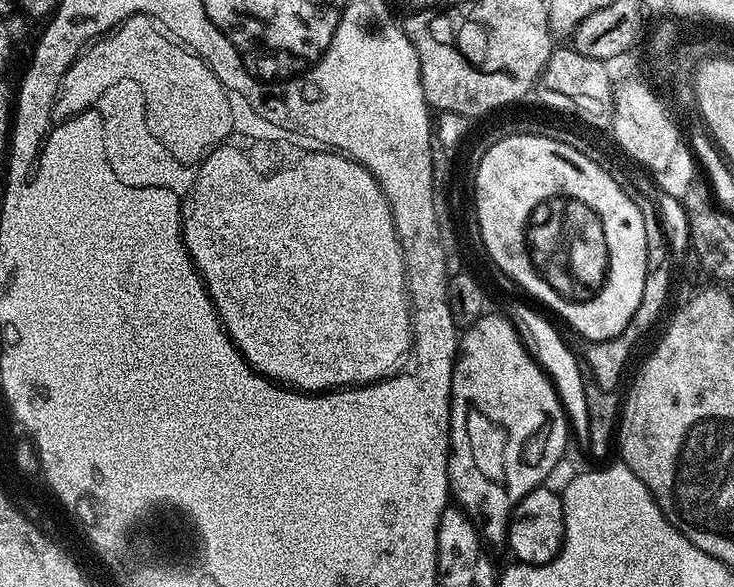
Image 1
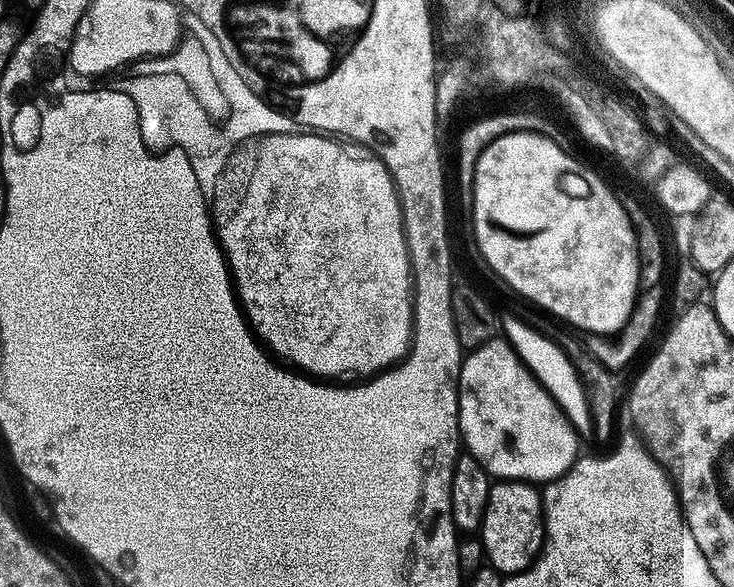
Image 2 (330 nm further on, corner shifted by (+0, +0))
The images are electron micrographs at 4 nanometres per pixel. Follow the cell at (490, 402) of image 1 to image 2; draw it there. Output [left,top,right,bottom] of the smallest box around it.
[460,338,582,480]

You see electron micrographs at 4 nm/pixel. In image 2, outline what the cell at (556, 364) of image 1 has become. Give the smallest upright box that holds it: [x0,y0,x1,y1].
[502,316,593,440]

